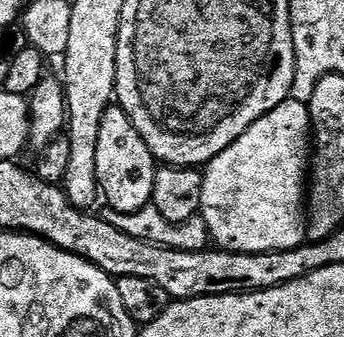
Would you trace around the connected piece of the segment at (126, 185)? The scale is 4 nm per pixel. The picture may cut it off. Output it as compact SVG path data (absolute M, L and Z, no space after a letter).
M109 107L101 119L101 131L97 131L97 179L99 192L106 204L119 213L136 213L151 204L153 179L157 162L149 151L145 139L133 127L129 115L118 107Z

